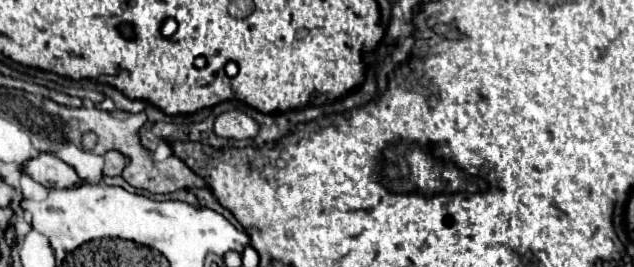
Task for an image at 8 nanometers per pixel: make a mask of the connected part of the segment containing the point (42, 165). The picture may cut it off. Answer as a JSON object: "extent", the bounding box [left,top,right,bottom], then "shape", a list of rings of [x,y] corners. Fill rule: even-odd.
{"extent":[23,152,79,188],"shape":[[[41,152],[23,164],[23,172],[45,188],[71,188],[79,184],[79,178],[71,166],[49,152]]]}

